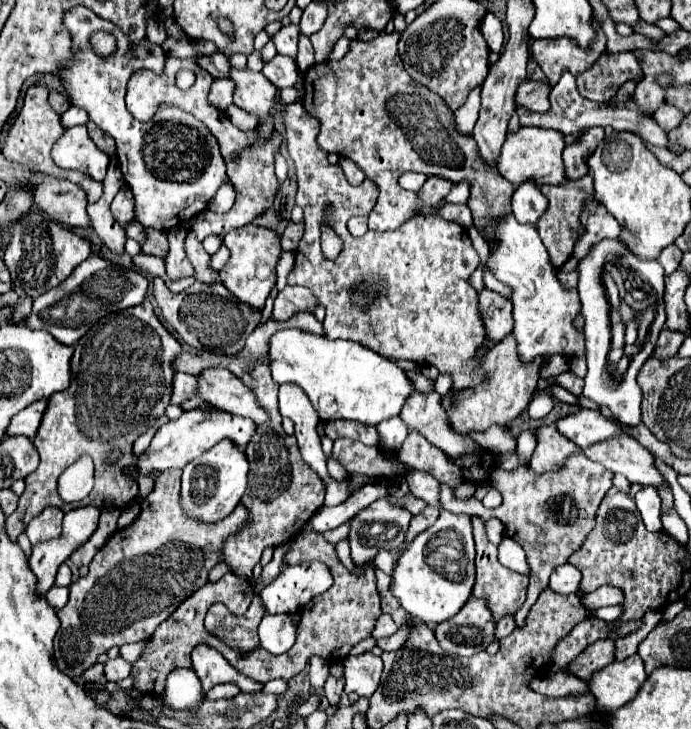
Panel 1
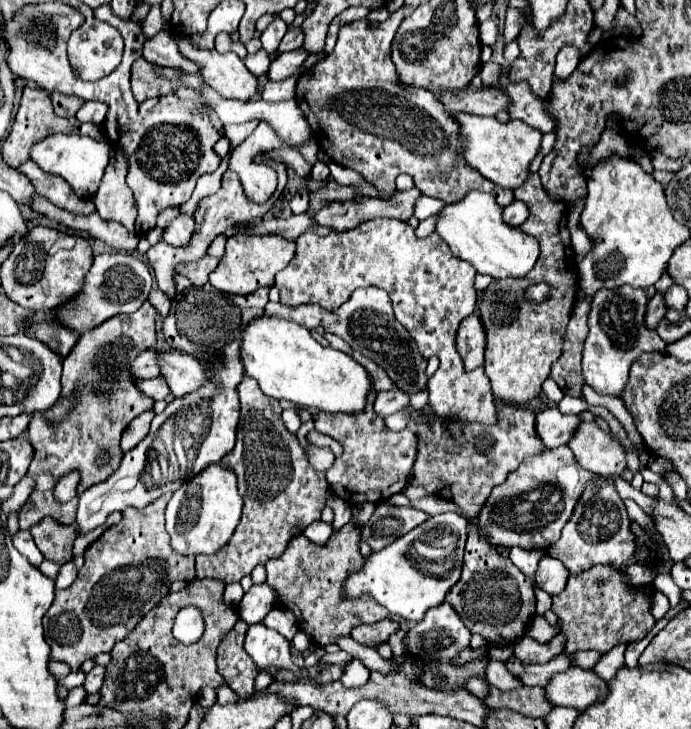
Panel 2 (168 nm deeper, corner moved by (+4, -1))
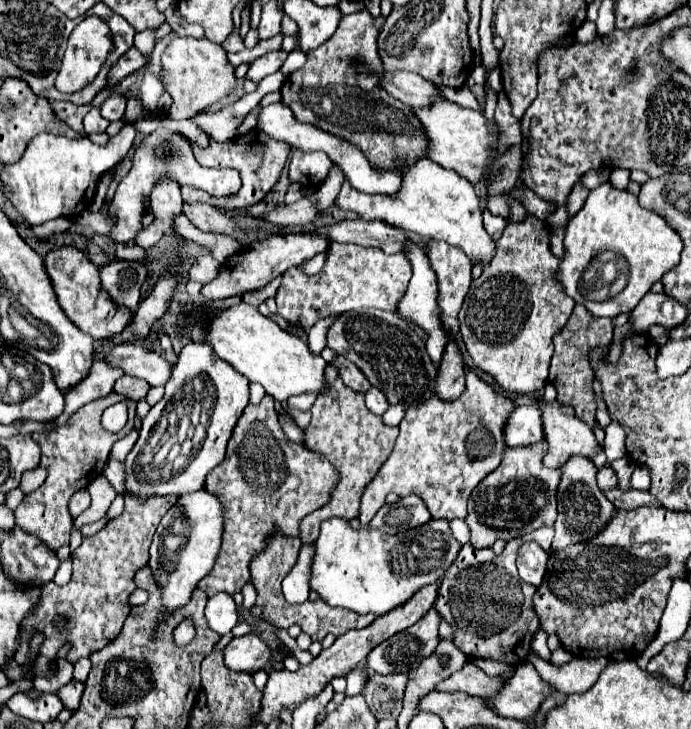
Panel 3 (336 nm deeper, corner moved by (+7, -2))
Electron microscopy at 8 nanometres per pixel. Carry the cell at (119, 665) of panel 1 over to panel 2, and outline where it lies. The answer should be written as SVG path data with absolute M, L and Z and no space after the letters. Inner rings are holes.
M94 666L94 668L88 672L88 676L86 676L84 684L82 684L88 694L94 694L94 692L98 692L98 690L102 688L102 678L104 678L104 674L106 674L106 668L104 668L104 666Z

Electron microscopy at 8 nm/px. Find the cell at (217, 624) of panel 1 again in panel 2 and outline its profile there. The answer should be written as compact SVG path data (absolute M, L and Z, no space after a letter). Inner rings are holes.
M238 620L234 630L230 630L230 634L226 634L218 646L218 672L242 700L254 694L256 678L256 666L250 662L250 656L244 650L246 630L248 624Z

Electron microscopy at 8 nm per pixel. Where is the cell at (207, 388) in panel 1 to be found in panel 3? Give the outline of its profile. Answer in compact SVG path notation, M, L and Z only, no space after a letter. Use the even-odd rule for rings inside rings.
M139 343L115 345L103 359L107 365L121 367L125 375L139 377L149 385L165 385L173 371L161 353L149 351Z

